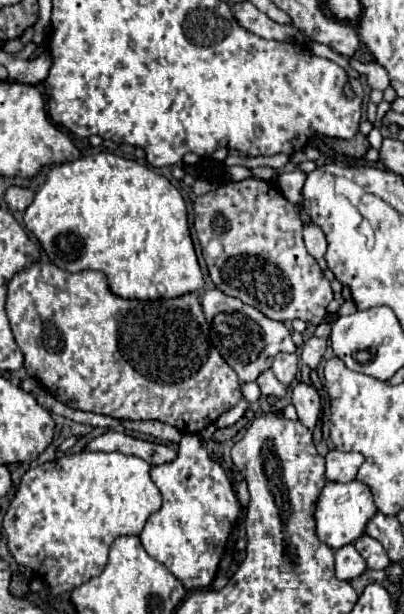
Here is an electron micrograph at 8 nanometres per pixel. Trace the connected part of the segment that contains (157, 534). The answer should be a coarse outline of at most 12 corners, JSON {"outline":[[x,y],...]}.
{"outline":[[196,434],[152,466],[144,550],[210,588],[240,504]]}

